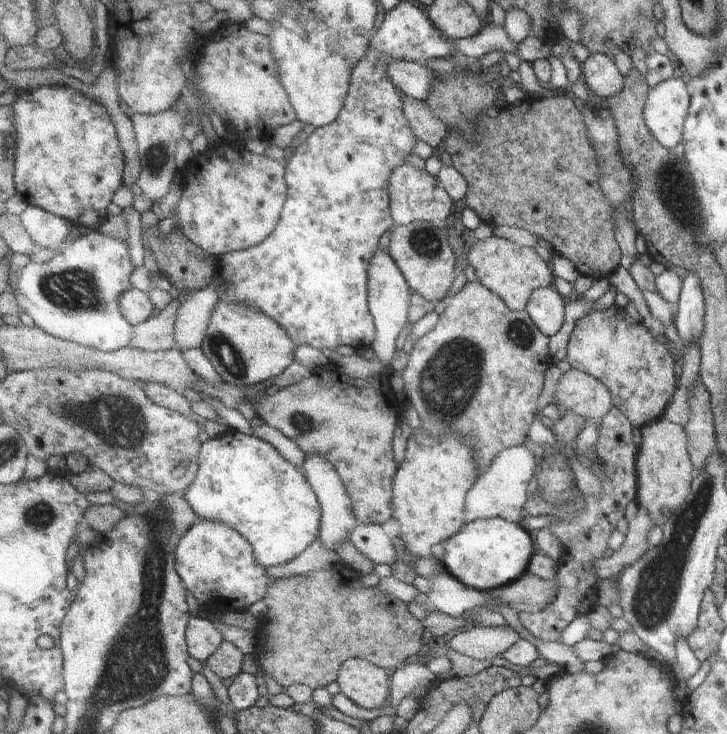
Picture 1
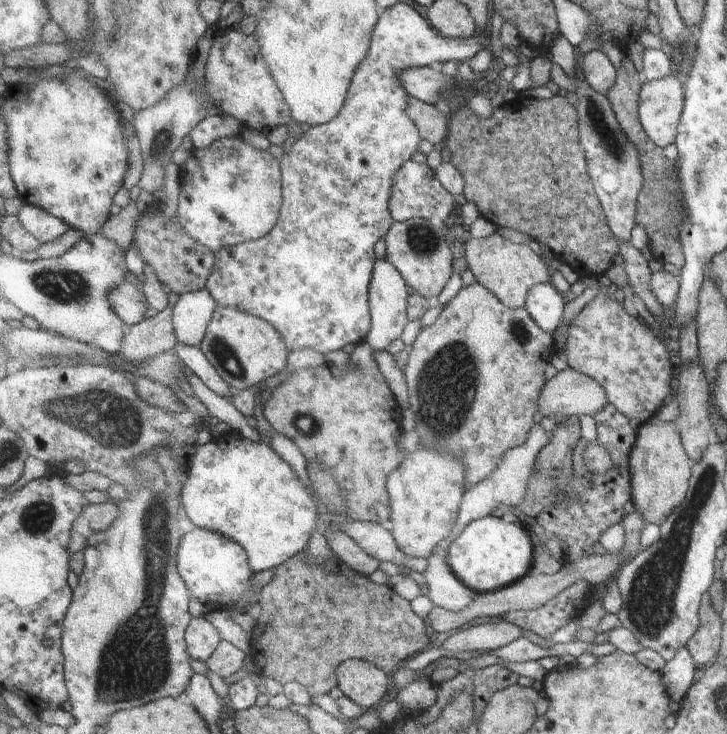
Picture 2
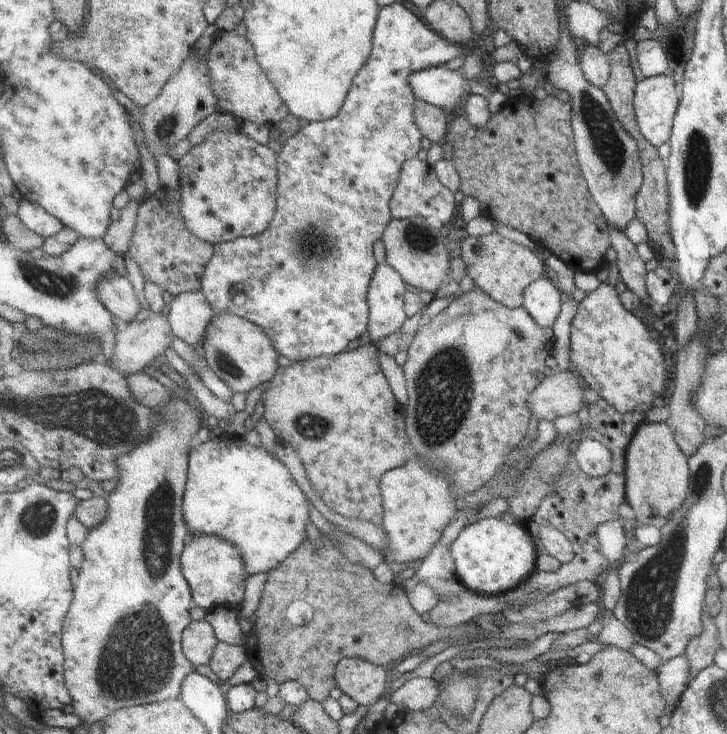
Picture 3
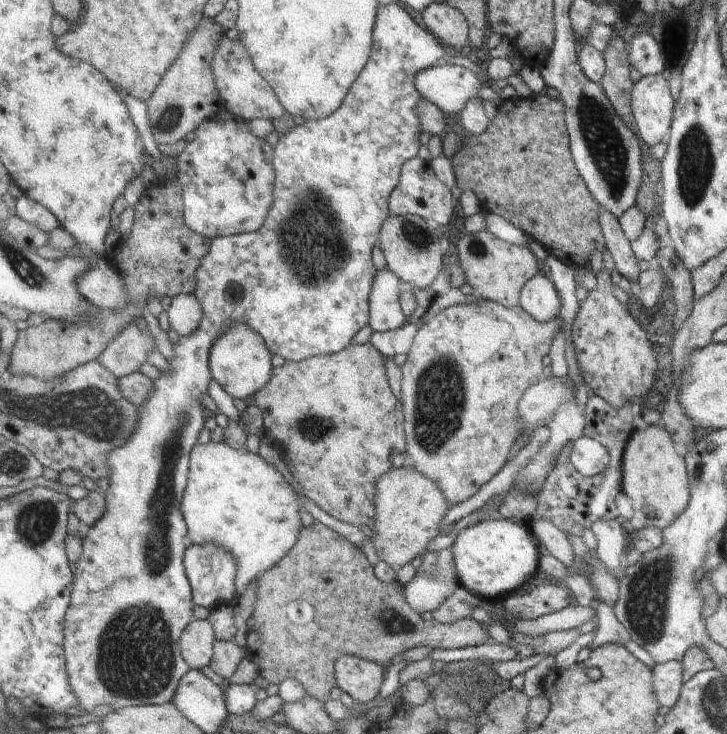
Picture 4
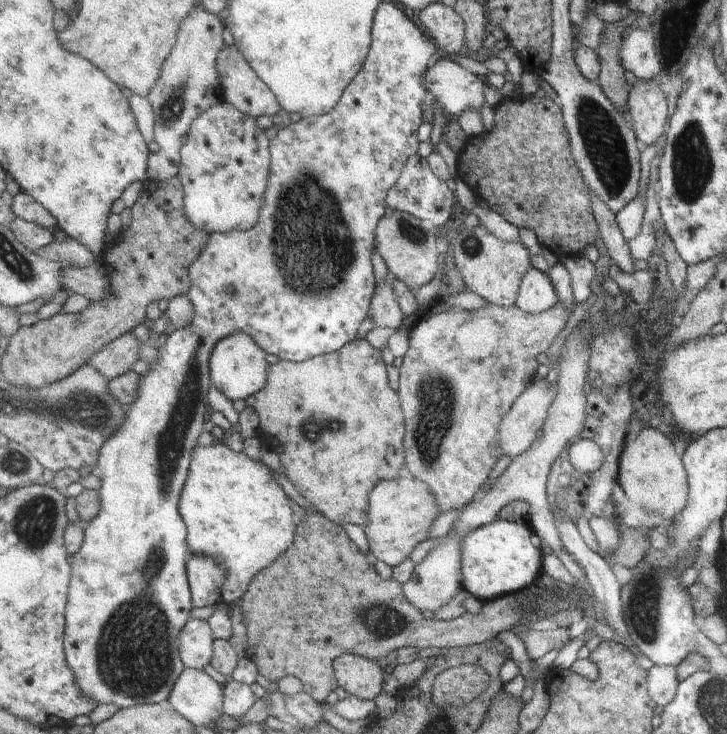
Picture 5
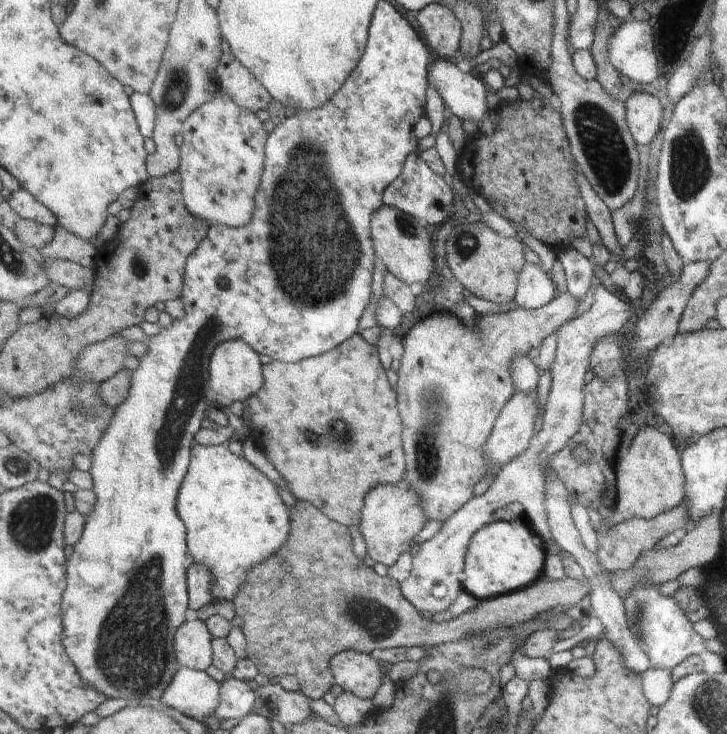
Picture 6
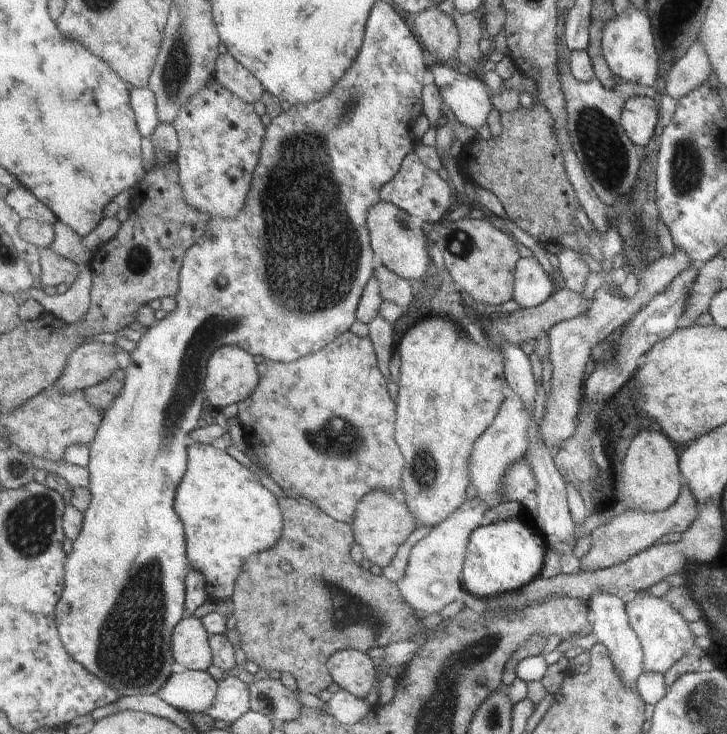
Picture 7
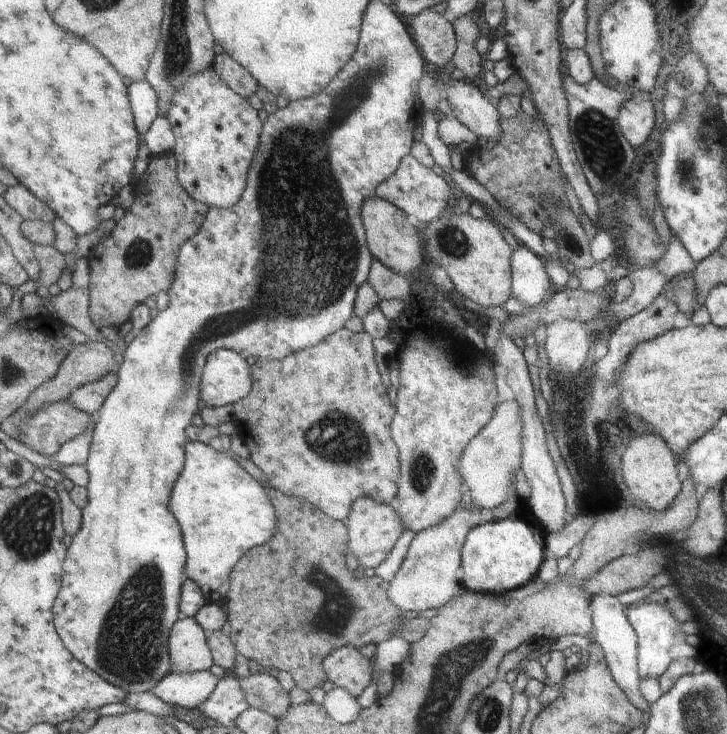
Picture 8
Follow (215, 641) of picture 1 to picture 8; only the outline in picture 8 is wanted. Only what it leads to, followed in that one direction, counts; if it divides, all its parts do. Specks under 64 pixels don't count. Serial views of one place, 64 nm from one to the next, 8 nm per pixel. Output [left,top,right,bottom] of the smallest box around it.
[168,616,216,672]

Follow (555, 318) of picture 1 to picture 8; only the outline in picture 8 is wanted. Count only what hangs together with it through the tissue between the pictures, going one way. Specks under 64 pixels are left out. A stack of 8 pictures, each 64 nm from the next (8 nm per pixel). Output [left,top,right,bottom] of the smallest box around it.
[512,247,555,307]

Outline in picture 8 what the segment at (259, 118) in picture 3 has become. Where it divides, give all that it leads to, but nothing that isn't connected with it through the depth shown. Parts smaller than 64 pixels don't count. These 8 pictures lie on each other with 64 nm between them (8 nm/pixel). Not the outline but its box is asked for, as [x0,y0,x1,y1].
[213,52,259,98]

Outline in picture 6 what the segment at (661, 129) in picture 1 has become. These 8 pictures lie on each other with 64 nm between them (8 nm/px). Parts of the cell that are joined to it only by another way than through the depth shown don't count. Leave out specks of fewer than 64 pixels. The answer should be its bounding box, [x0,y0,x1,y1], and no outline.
[625,91,662,144]

